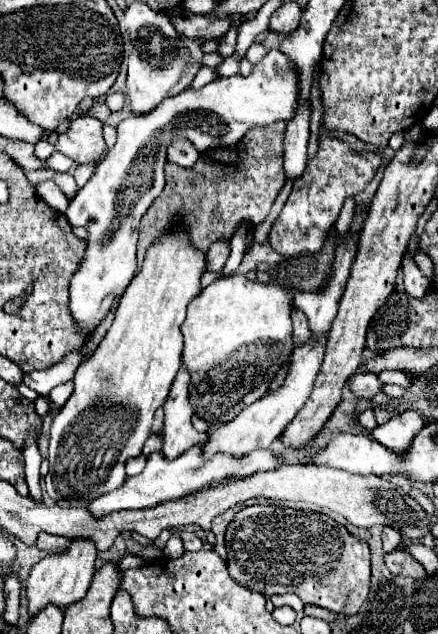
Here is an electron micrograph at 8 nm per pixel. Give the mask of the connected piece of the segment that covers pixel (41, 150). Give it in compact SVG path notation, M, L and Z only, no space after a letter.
M40 139L40 141L34 145L34 155L36 155L38 159L42 159L42 161L46 161L46 159L52 155L52 151L54 151L54 145L48 143L46 139Z

